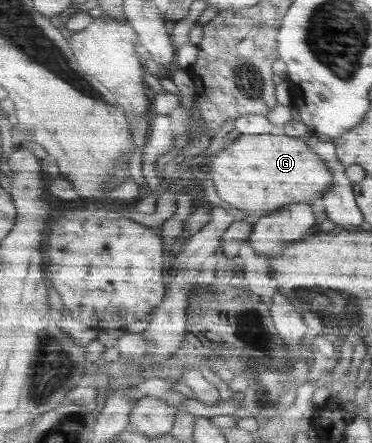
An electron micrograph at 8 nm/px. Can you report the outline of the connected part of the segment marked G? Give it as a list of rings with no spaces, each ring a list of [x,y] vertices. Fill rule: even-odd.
[[[279,131],[257,136],[241,135],[233,143],[228,143],[217,156],[210,166],[218,195],[222,201],[253,217],[265,217],[270,214],[270,208],[278,210],[292,202],[314,202],[318,194],[334,185],[334,172],[311,150],[306,139],[290,137]]]

